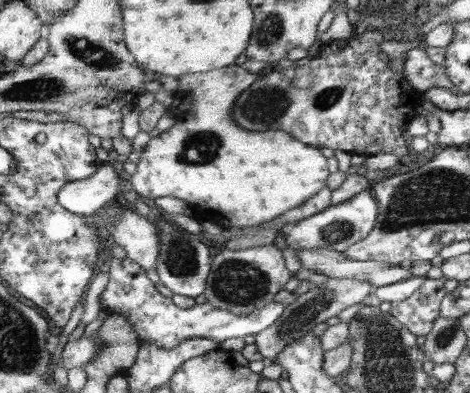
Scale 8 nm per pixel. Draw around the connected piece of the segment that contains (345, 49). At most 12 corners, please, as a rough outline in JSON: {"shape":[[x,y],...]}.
{"shape":[[382,30],[238,95],[245,130],[405,160],[422,93]]}

